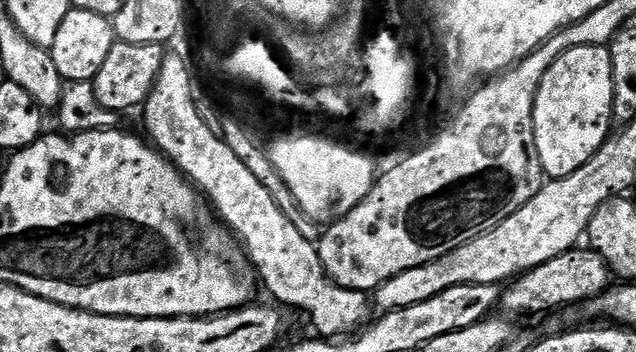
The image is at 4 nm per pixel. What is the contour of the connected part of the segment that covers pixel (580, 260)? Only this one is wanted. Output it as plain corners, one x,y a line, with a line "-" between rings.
577,246
566,254
558,254
558,258
550,258
550,262
542,262
542,266
515,277
501,291
499,307
505,308
505,313
513,312
508,314
516,317
540,316
543,312
568,308
571,304
580,306
610,287
608,276
610,277
608,264
598,253
592,251
591,247

